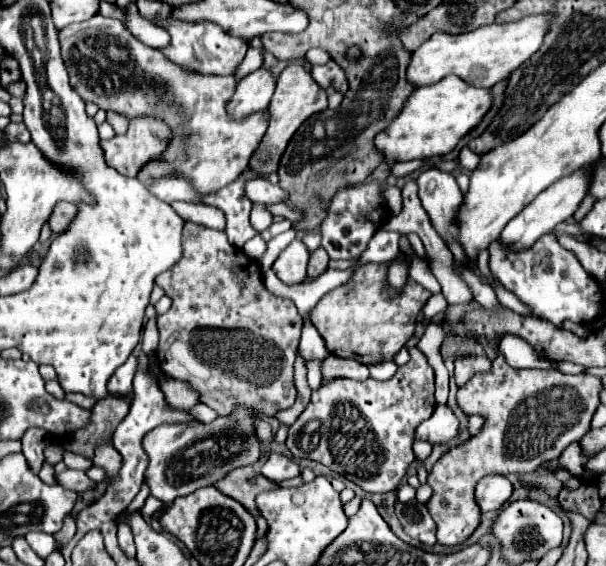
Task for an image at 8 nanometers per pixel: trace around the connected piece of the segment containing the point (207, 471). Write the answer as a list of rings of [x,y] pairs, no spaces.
[[[238,405],[234,413],[218,417],[216,421],[204,425],[158,425],[150,433],[146,433],[142,443],[150,457],[150,465],[146,469],[150,495],[158,497],[166,505],[176,497],[188,495],[200,487],[214,485],[232,469],[254,465],[262,457],[262,447],[256,437],[256,413],[254,409],[246,409],[244,405]]]

